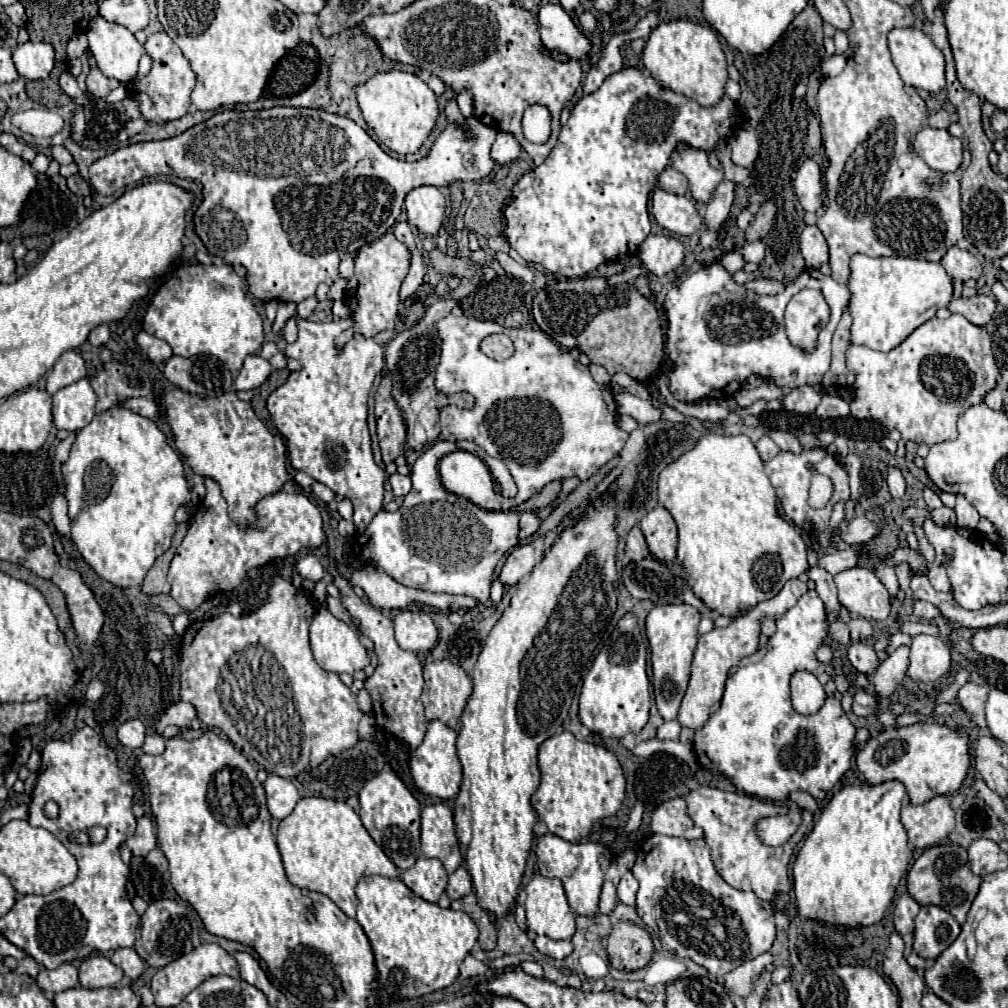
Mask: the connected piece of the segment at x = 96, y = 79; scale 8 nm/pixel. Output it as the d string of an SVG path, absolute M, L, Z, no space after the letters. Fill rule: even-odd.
M91 69L89 73L87 73L87 89L93 93L93 95L97 95L97 97L105 97L105 95L109 95L117 85L119 85L119 81L117 79L109 79L109 77L105 77L99 69Z

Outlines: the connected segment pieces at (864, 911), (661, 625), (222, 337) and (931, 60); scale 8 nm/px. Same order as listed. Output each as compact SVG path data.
M859 781L833 795L793 863L801 917L845 927L881 921L911 863L907 831L899 815L903 799L907 801L907 789L899 781L881 785Z
M655 605L645 621L647 639L651 645L651 665L653 665L653 687L655 687L655 701L661 717L665 721L675 719L681 699L685 695L689 683L689 667L693 659L693 651L697 645L697 627L701 621L701 613L687 605Z
M185 265L179 267L155 293L145 317L143 327L147 333L167 341L175 355L181 357L193 357L197 353L211 353L219 361L223 361L229 371L235 375L243 359L247 355L253 355L263 345L263 319L255 311L255 305L245 289L241 289L241 277L233 271L231 265Z
M911 25L911 27L903 27L903 29L891 29L889 35L887 35L887 41L889 41L889 49L891 49L891 55L893 55L893 63L903 79L903 83L915 87L915 89L925 89L929 91L931 95L937 95L939 91L945 91L945 73L943 73L943 53L933 45L931 37Z

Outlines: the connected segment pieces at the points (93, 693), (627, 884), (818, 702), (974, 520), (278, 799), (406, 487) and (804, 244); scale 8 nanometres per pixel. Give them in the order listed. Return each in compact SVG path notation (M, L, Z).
M95 679L95 681L89 683L89 687L87 687L87 695L85 695L85 697L87 697L89 701L99 701L101 695L103 695L103 691L105 691L105 685L103 685L101 681Z
M629 873L629 875L623 875L619 887L617 887L617 895L619 895L619 901L625 903L625 905L631 905L635 907L635 893L637 893L637 879Z
M795 671L791 675L791 701L793 709L801 715L811 715L821 709L825 703L825 691L819 679L809 671Z
M957 497L957 505L955 505L955 513L957 513L957 525L965 527L965 529L975 529L979 523L979 513L977 509L963 497Z
M269 775L263 785L267 793L269 813L275 819L285 819L293 811L295 803L299 801L297 787L289 779L283 779L279 775Z
M393 473L389 481L391 481L391 487L393 487L393 495L395 497L405 497L411 491L411 479L409 477L403 477L399 473Z
M815 225L805 227L799 239L801 239L801 253L803 253L805 263L807 263L809 269L817 269L819 265L829 261L827 241L825 241L823 233Z

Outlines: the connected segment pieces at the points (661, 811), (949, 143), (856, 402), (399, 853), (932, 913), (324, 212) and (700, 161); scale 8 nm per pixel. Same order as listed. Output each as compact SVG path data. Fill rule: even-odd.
M683 797L665 801L657 807L651 819L651 831L659 835L673 835L683 839L701 839L703 831L695 827L687 815L687 803Z
M923 127L913 143L915 151L925 159L925 163L939 173L955 173L963 163L961 139L953 137L945 129Z
M959 313L951 315L949 319L937 319L937 317L929 319L927 323L923 323L921 327L917 327L901 345L897 345L895 349L891 349L891 351L887 351L887 353L873 351L873 349L869 349L869 347L865 347L865 345L849 345L849 349L847 349L847 367L849 367L849 371L855 375L855 385L853 385L853 389L855 389L855 399L851 401L851 415L853 415L855 419L873 419L873 421L885 425L887 429L897 429L903 439L915 441L917 445L925 443L925 445L929 445L929 447L935 445L935 443L941 443L941 441L953 441L953 439L957 439L957 419L959 419L959 415L961 415L963 411L967 411L967 407L975 405L975 403L981 403L981 401L983 401L983 395L987 395L987 391L995 389L995 385L997 385L997 381L999 381L999 377L1001 377L1001 373L999 373L999 369L997 369L997 363L995 363L995 357L993 357L991 337L989 337L987 329L969 323L969 319L963 317L963 315L959 315Z
M379 773L373 779L369 779L361 793L361 821L373 841L385 851L385 855L397 865L399 871L405 871L407 867L415 865L415 861L421 857L421 841L419 841L419 827L421 827L421 807L419 801L413 797L413 793L405 787L405 783L395 773Z
M927 905L921 907L915 919L913 951L923 959L937 959L961 933L959 923L945 909Z
M273 107L267 111L223 111L209 121L195 125L191 131L187 129L179 137L117 149L95 161L89 167L89 177L91 185L101 195L111 195L145 175L175 173L183 179L201 181L203 203L195 211L195 231L209 253L221 257L225 263L243 265L247 269L249 291L257 299L299 303L313 297L319 283L331 285L339 279L339 253L355 253L363 245L373 243L399 219L403 199L411 189L421 185L443 187L455 181L477 181L489 175L495 167L495 161L489 155L495 135L497 131L493 127L479 123L475 117L467 117L465 125L449 123L435 137L427 157L409 163L387 155L355 121L321 109ZM351 171L357 171L357 177L353 177L353 187L347 187Z
M687 145L675 147L671 153L671 165L689 179L689 191L701 203L709 203L715 185L723 179L723 171L709 165L707 151L699 151Z

